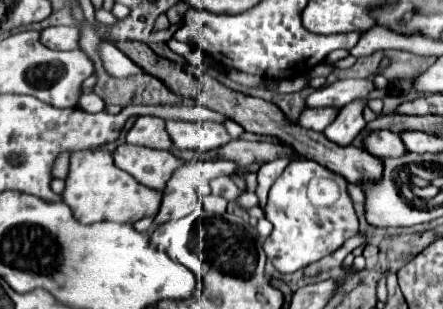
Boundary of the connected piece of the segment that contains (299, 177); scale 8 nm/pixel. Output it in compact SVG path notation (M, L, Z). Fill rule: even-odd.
M294 159L288 163L284 173L274 181L264 207L266 219L274 225L272 235L266 239L266 255L280 273L294 273L322 257L334 253L344 245L346 239L358 233L358 217L348 195L348 183L338 173L322 167L312 159ZM312 177L330 177L340 185L340 199L330 207L316 207L306 197L306 187Z

